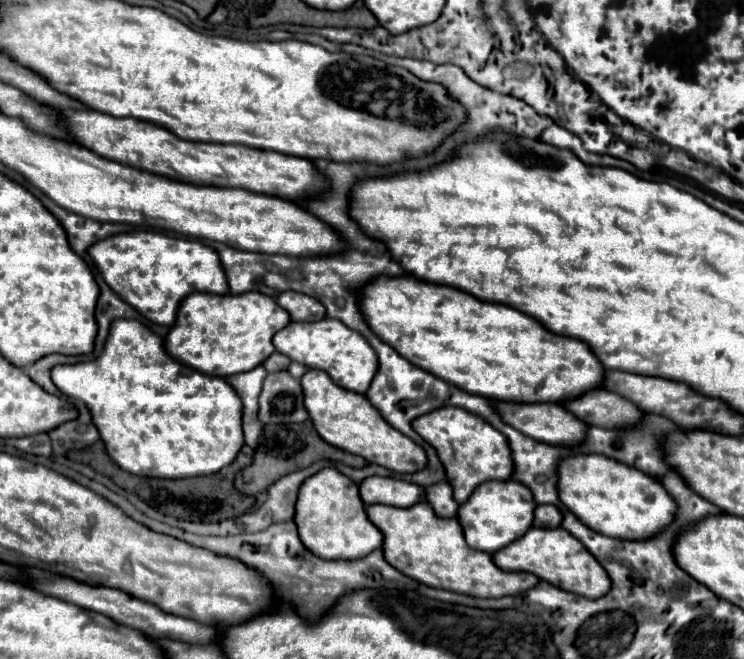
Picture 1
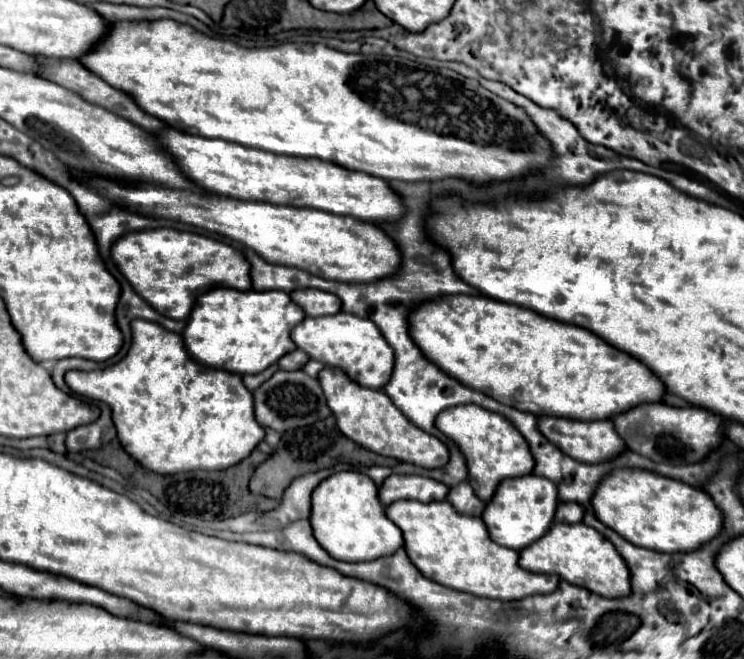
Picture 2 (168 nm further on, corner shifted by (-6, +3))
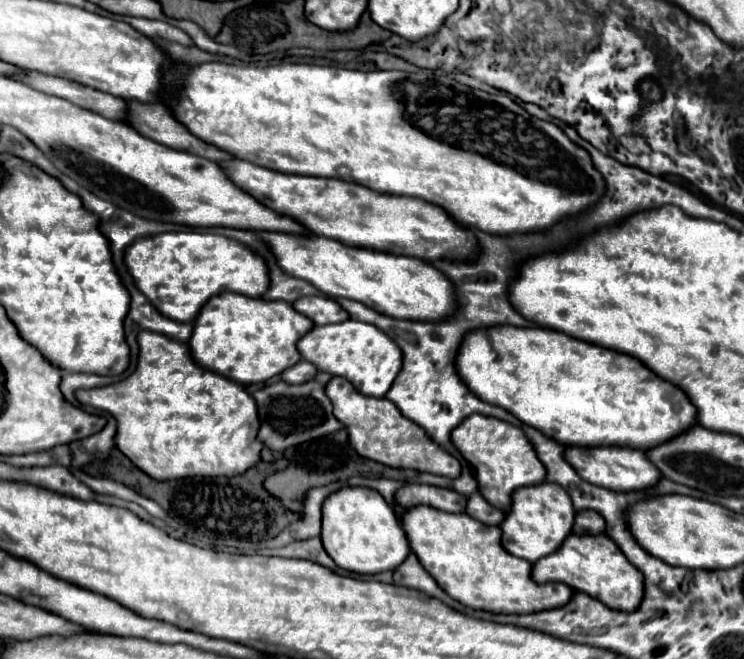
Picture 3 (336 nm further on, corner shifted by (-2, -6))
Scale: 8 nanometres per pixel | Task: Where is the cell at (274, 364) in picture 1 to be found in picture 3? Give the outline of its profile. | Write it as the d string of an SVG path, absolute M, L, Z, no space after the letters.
M300 360L296 366L284 370L282 380L284 380L284 382L292 382L292 384L300 384L300 382L312 380L312 378L316 376L316 372L318 372L318 370L316 370L314 364L306 362L306 360Z

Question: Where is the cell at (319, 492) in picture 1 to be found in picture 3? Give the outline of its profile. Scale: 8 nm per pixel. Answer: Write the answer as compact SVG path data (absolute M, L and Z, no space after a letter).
M342 488L326 498L322 508L322 544L340 568L356 574L394 570L410 552L406 532L394 508L372 488Z

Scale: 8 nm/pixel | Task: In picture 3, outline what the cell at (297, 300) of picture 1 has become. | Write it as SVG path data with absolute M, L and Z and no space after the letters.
M306 296L294 302L294 308L308 316L316 326L324 326L324 324L336 324L336 322L344 322L348 320L348 312L332 298L324 298L324 296Z

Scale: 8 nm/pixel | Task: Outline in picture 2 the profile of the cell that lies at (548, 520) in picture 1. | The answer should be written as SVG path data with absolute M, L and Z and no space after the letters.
M560 503L556 509L556 521L560 523L580 523L584 509L578 503Z

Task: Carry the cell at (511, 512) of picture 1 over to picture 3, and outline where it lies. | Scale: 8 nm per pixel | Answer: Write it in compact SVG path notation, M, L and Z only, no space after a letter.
M542 482L536 486L518 488L512 494L512 510L500 524L504 532L502 544L510 554L534 564L536 560L554 554L562 546L562 542L572 534L574 516L576 510L572 506L572 498L560 484Z

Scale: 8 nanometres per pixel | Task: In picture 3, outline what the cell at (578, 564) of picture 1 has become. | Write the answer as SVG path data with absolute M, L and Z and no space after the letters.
M570 534L564 540L564 546L550 554L550 558L542 558L532 566L532 578L536 582L562 582L574 590L586 592L592 598L600 600L612 610L632 612L640 606L644 598L644 576L642 572L628 562L618 544L606 534Z

